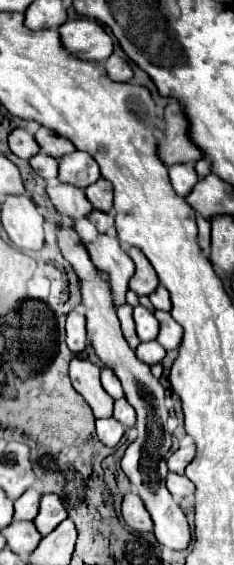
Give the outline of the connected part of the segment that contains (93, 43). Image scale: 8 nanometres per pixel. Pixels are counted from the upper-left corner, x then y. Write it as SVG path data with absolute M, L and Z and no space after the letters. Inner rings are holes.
M77 18L65 22L59 32L63 38L63 46L67 46L67 50L71 50L71 54L75 54L77 58L105 62L113 52L111 34L95 20Z

